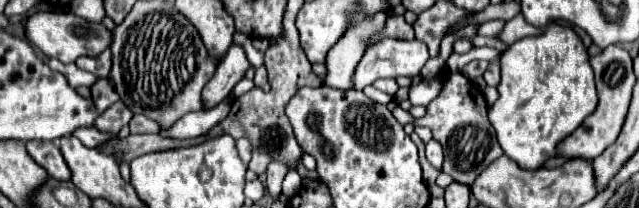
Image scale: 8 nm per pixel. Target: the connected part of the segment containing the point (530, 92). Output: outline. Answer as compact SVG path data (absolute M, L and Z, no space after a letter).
M550 22L542 34L526 36L510 44L500 54L500 68L502 68L502 80L498 84L500 96L488 112L490 124L496 130L496 136L504 154L512 158L520 168L536 170L544 164L544 160L556 156L556 144L564 140L570 132L574 132L578 124L582 124L582 120L590 116L590 112L594 112L598 104L594 74L588 62L588 52L582 40L574 34L574 30L564 28L556 22Z

